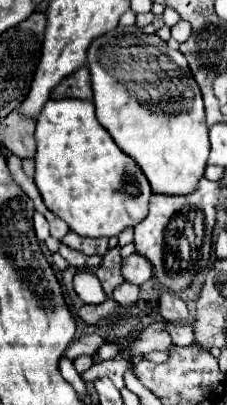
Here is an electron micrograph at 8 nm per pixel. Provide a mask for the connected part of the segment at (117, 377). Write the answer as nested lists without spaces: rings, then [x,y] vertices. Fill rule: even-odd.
[[[115,357],[115,359],[109,359],[109,361],[105,361],[105,363],[93,365],[91,369],[87,369],[87,371],[81,375],[81,379],[83,379],[85,383],[89,383],[89,381],[93,383],[93,381],[97,381],[97,379],[109,377],[109,379],[115,383],[117,389],[123,389],[123,387],[125,387],[125,383],[123,383],[123,373],[125,373],[127,367],[131,367],[129,361],[125,361],[125,359],[121,359],[121,357]]]

